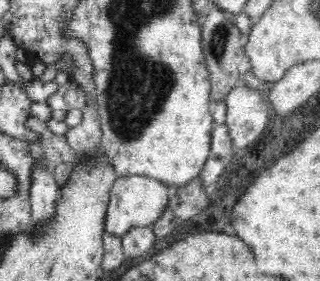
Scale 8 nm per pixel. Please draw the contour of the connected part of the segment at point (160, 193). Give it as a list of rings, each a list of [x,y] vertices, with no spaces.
[[[126,175],[118,177],[110,192],[110,204],[106,210],[106,231],[121,236],[131,226],[151,226],[168,208],[172,189],[158,179],[146,175]]]

